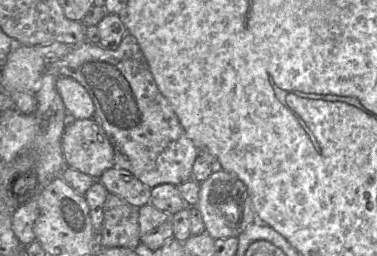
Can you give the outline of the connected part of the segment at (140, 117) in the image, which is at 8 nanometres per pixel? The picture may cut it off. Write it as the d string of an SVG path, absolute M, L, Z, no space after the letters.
M125 34L116 50L89 42L71 46L64 57L46 61L45 73L71 77L87 90L95 106L93 119L101 126L113 147L114 167L128 170L151 189L164 183L177 186L192 179L192 166L198 156L198 149L186 135L170 103L158 89L148 62L131 34Z

